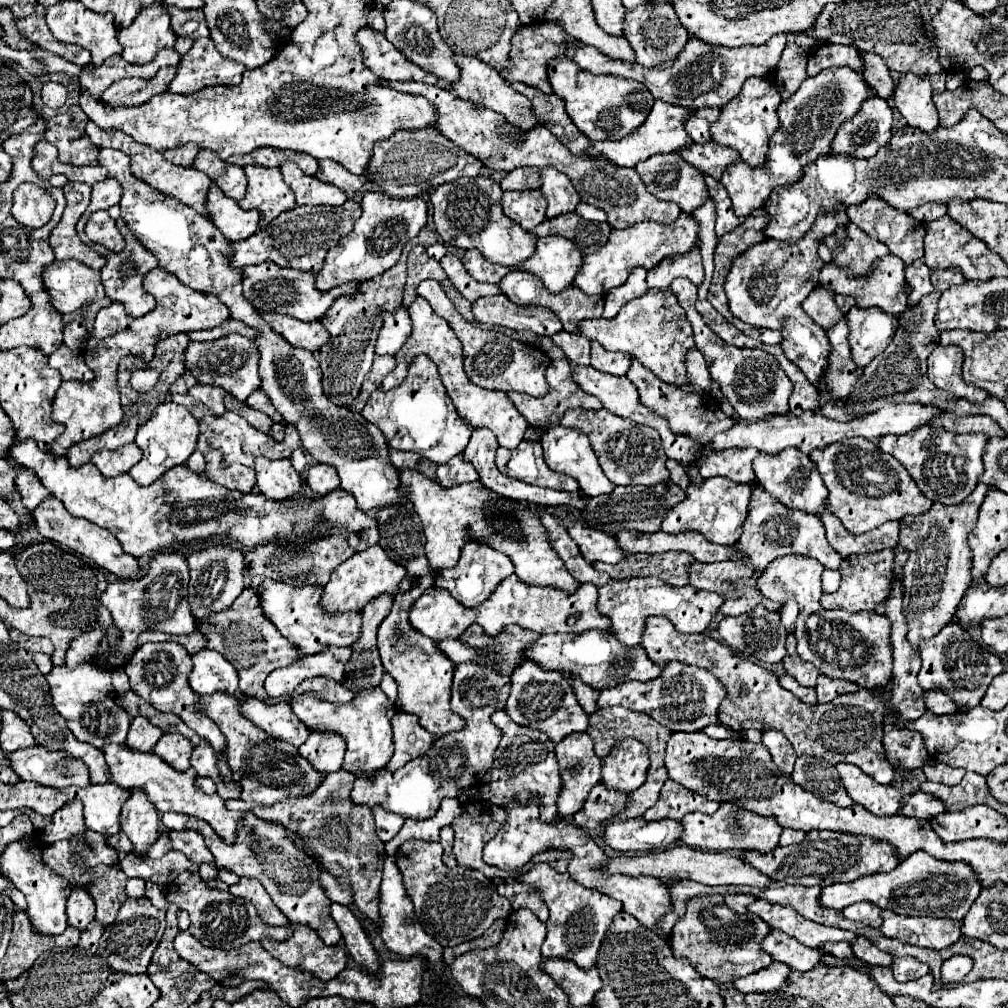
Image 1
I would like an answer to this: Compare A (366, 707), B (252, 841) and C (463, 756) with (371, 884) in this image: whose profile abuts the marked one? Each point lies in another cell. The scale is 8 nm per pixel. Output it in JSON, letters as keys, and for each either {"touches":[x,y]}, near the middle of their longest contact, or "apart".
{"A":{"touches":[349,772]},"B":{"touches":[267,820]},"C":{"touches":[355,803]}}

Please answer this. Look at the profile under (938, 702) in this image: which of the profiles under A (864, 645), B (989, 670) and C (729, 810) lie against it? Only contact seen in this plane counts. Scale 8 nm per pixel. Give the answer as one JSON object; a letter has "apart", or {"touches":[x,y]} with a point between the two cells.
{"A":"apart","B":{"touches":[946,695]},"C":"apart"}

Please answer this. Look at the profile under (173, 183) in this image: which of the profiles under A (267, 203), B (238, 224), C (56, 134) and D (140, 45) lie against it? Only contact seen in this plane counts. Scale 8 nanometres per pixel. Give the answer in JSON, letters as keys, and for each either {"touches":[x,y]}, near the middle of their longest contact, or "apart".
{"A":"apart","B":{"touches":[205,200]},"C":{"touches":[88,134]},"D":"apart"}

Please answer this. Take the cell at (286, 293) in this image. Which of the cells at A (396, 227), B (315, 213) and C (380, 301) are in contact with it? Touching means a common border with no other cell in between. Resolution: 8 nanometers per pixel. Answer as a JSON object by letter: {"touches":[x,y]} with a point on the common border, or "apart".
{"A":{"touches":[332,288]},"B":{"touches":[280,267]},"C":{"touches":[336,299]}}

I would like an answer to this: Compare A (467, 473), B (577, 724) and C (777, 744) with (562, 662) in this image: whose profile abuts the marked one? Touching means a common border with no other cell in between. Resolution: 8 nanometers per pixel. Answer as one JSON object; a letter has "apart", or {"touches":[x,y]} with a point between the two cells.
{"A":"apart","B":{"touches":[544,668]},"C":"apart"}

